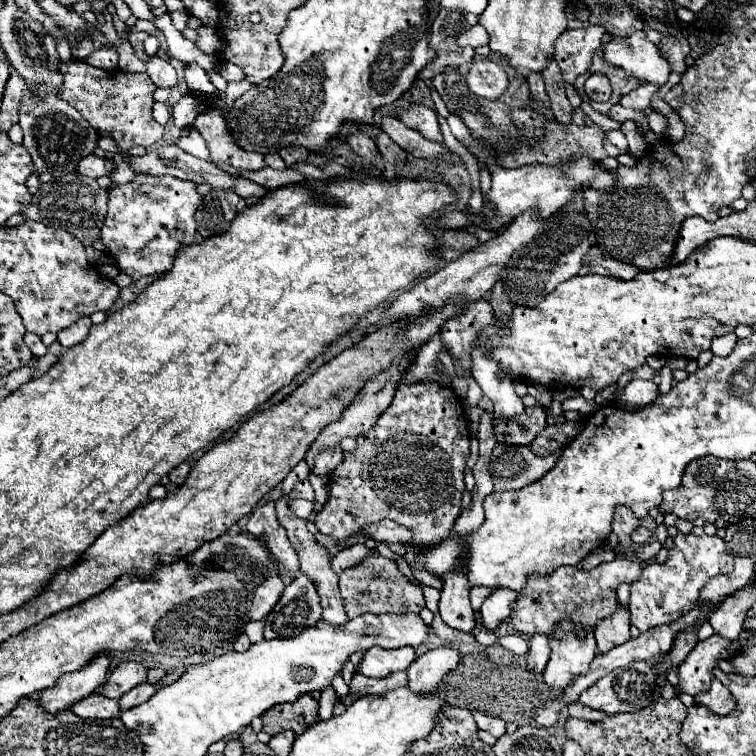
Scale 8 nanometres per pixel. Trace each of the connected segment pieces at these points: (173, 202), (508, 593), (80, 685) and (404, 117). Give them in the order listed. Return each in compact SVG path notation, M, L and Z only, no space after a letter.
M139 173L127 185L113 185L109 189L109 213L101 229L101 241L115 259L121 273L133 281L147 275L167 273L173 257L181 247L197 243L195 209L201 205L197 185L179 181L175 177L151 177Z
M495 589L495 593L491 593L485 603L481 605L481 621L489 631L495 631L497 625L511 617L513 605L517 601L519 593L511 591L511 589Z
M101 651L93 661L89 661L83 669L67 673L59 677L57 685L51 689L45 689L41 695L41 705L55 715L57 709L71 707L75 701L87 697L95 689L99 689L105 681L105 675L109 671L109 663L113 661L113 653Z
M413 105L411 109L401 111L399 119L409 129L419 131L423 137L427 137L431 141L437 141L437 143L443 143L443 133L439 129L439 121L437 121L437 115L435 115L433 109L425 107L425 105Z

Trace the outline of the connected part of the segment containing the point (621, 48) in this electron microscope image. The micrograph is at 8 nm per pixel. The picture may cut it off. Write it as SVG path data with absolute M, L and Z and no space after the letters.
M637 31L631 37L617 37L603 47L603 55L607 63L649 83L667 83L671 73L671 65L659 55L659 49L643 31Z

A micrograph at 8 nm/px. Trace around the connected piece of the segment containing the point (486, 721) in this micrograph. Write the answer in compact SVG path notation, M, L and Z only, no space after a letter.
M473 713L473 717L475 717L477 727L487 731L487 733L491 733L493 737L499 739L505 733L505 721L499 721L495 717L487 717L485 713Z

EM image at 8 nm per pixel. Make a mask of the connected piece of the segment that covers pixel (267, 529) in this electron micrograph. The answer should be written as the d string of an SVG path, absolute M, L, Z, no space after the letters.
M265 503L263 507L255 507L247 519L247 531L253 537L259 537L265 541L267 549L271 551L273 559L279 565L281 577L293 581L299 573L299 557L297 557L293 545L289 543L285 529L277 523L275 505Z

